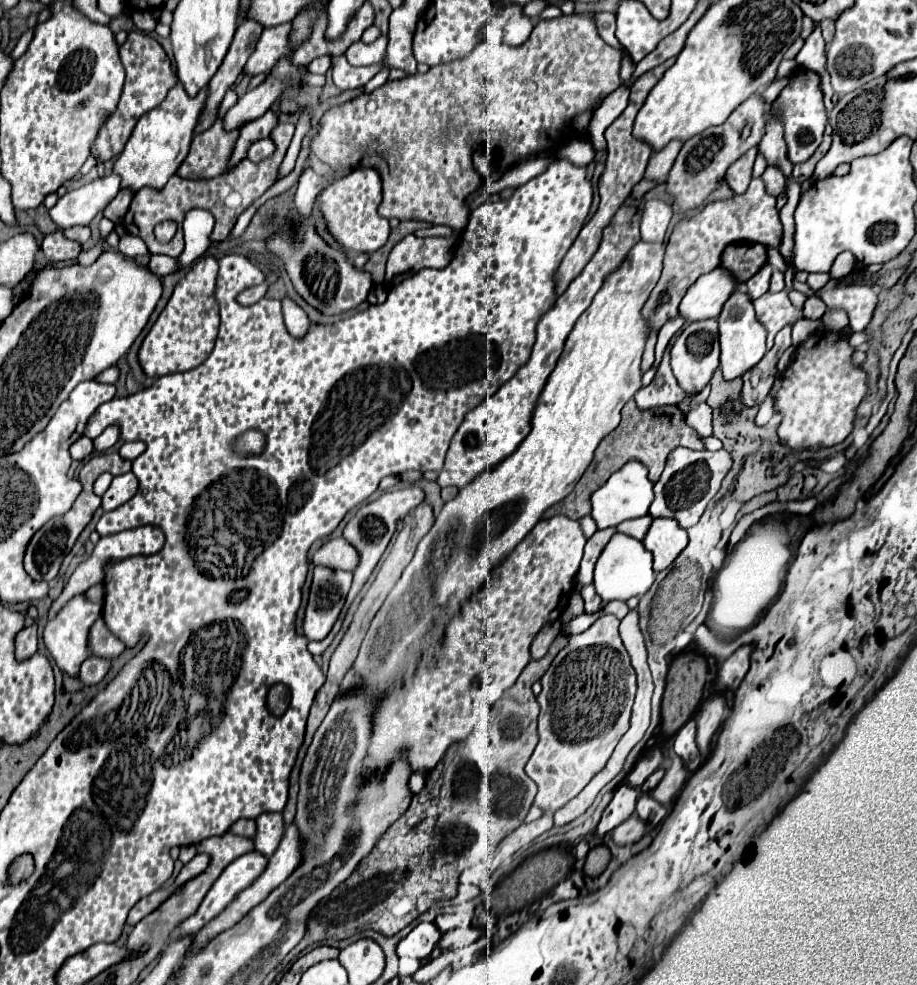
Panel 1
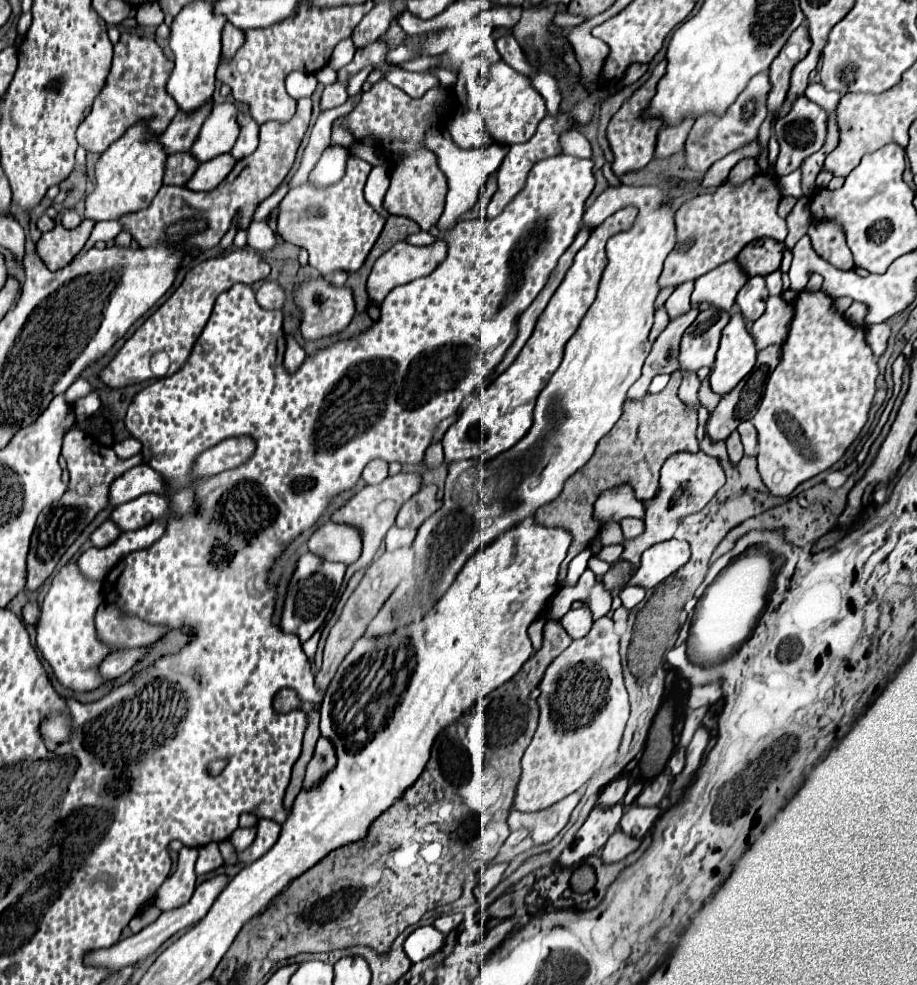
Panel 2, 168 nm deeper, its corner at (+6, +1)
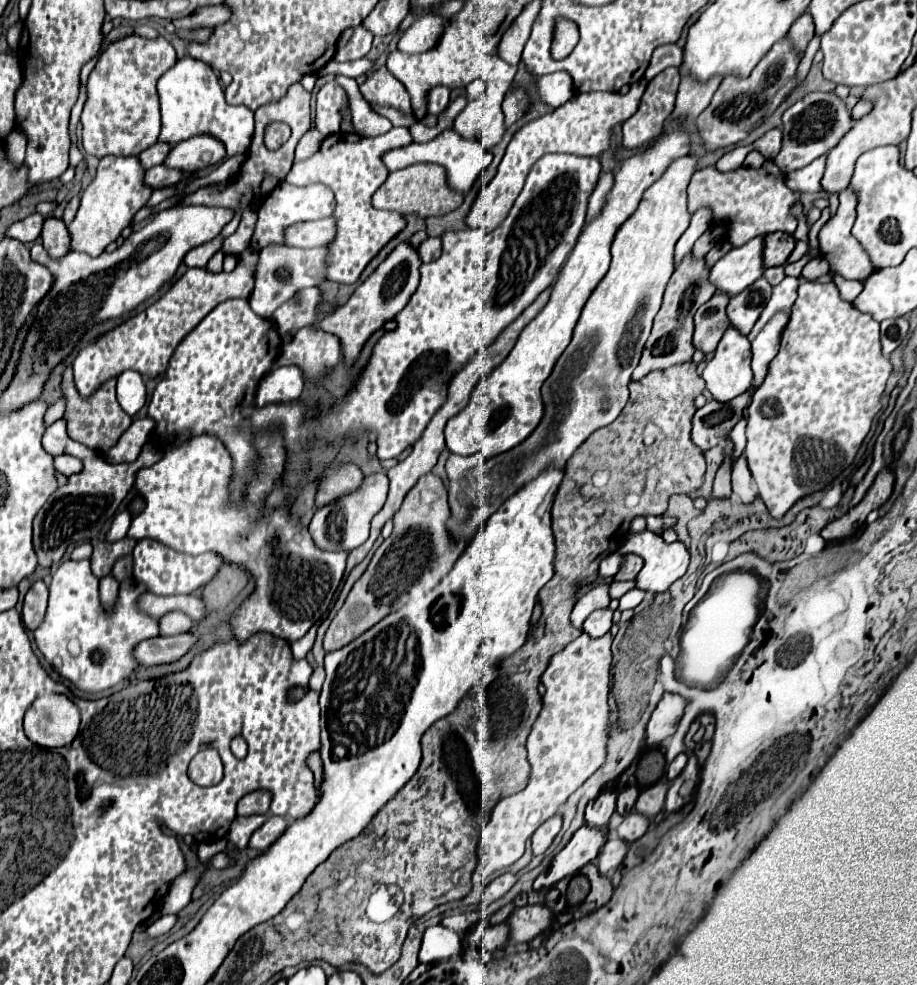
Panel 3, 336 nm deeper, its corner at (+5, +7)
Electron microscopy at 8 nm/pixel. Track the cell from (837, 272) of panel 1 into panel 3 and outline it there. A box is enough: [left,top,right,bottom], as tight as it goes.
[818,189,874,281]

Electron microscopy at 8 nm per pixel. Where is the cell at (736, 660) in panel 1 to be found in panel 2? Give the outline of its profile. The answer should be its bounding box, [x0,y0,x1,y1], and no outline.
[685,683,721,709]

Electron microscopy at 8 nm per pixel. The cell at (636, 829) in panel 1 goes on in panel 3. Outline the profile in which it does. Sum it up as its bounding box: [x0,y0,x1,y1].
[598,835,628,875]

